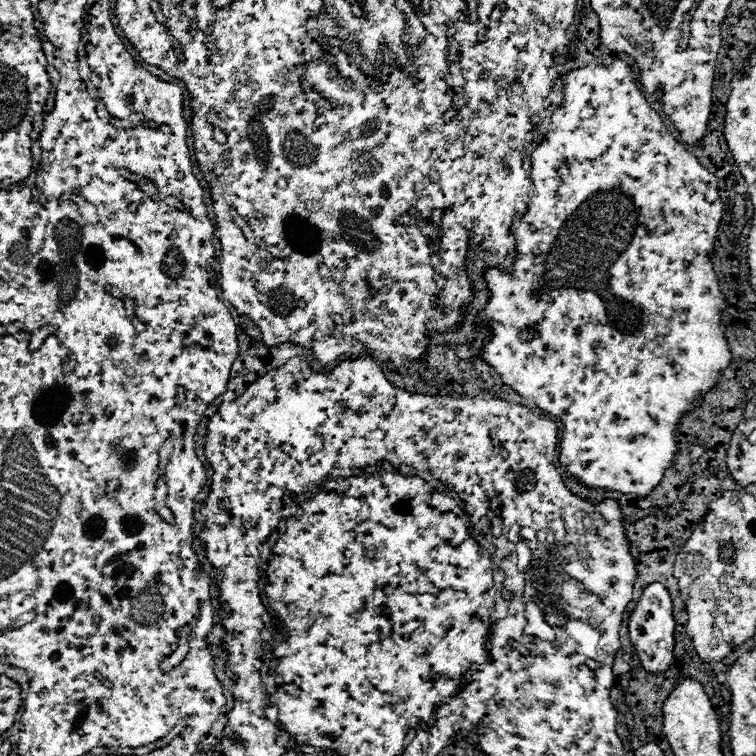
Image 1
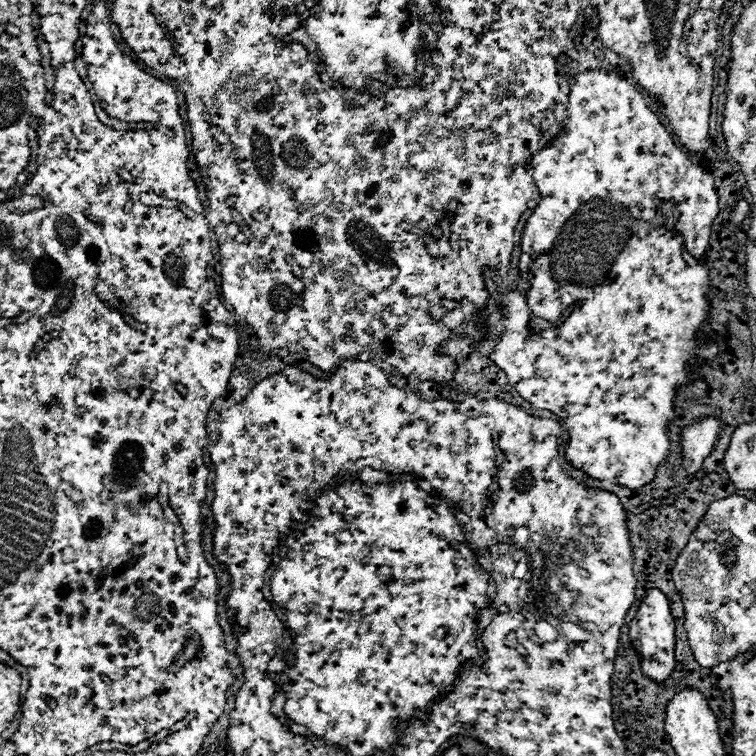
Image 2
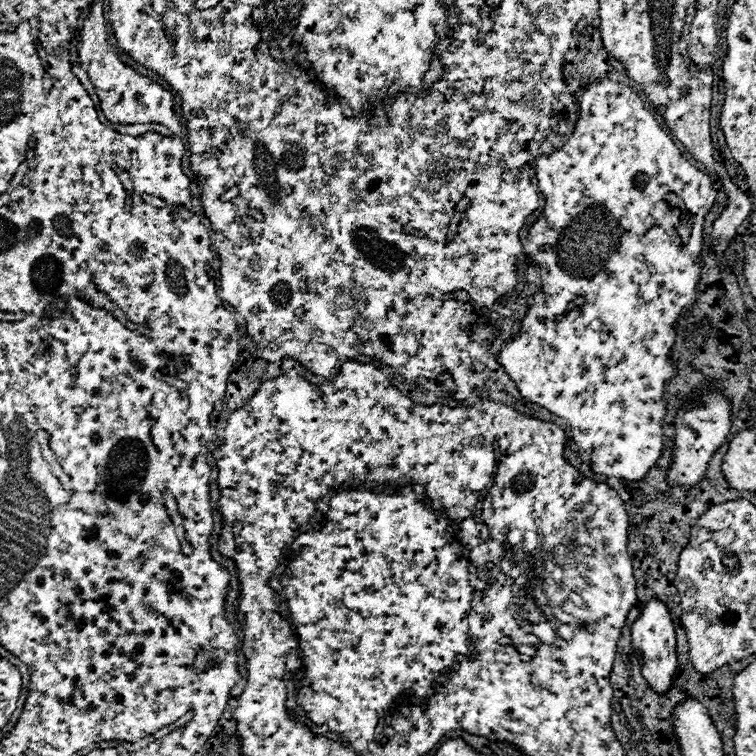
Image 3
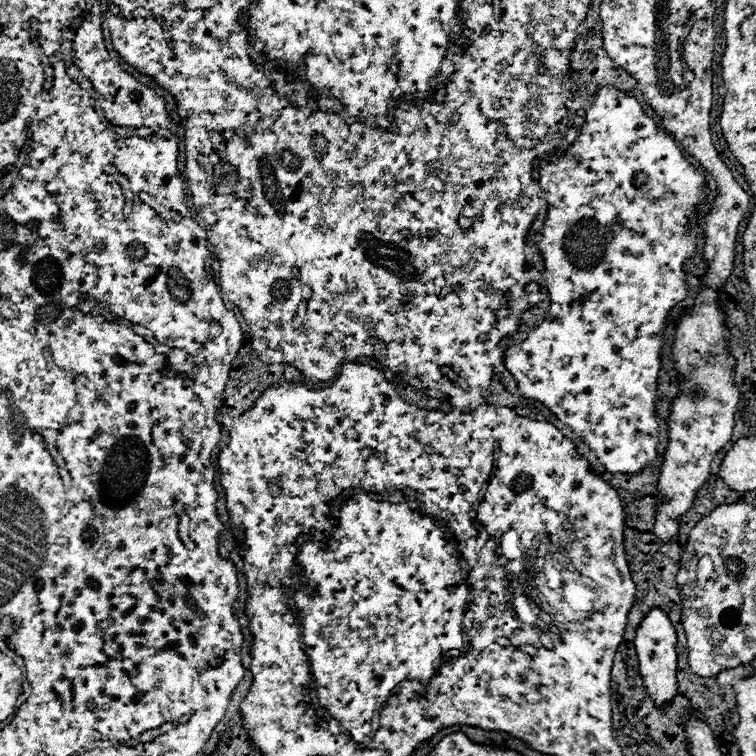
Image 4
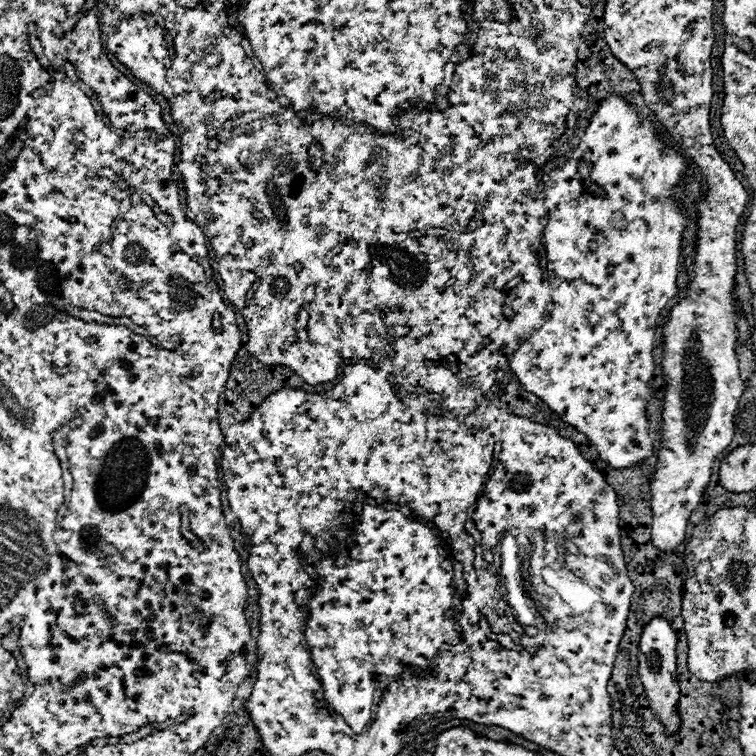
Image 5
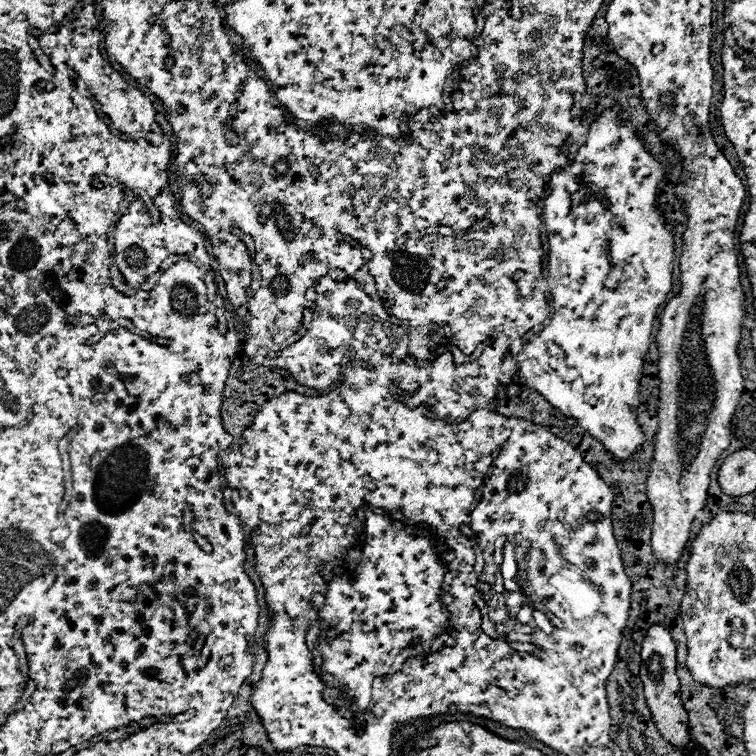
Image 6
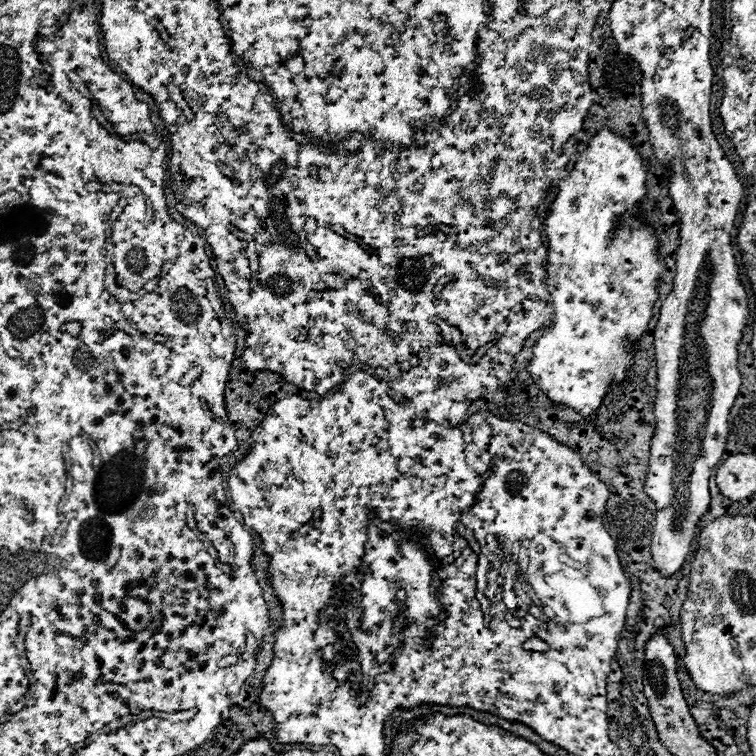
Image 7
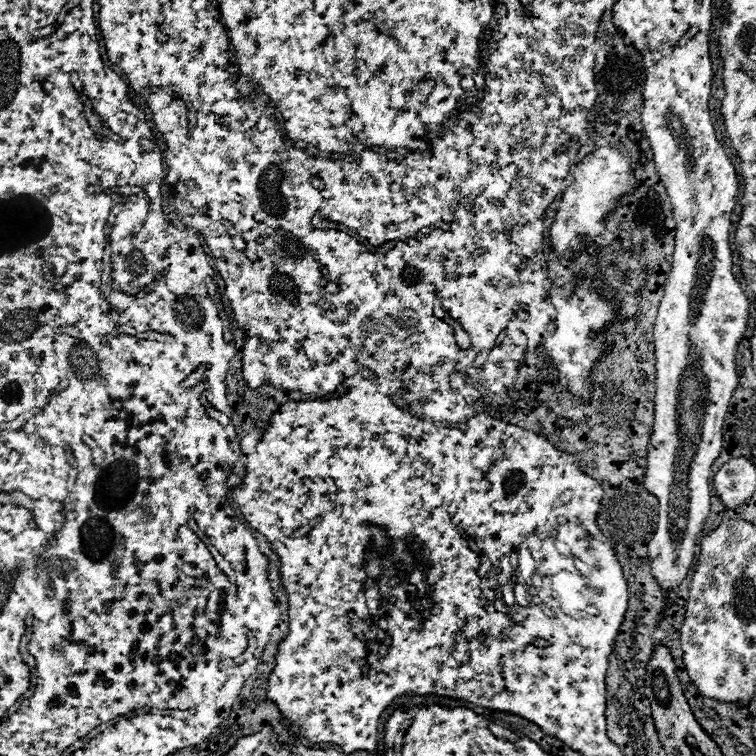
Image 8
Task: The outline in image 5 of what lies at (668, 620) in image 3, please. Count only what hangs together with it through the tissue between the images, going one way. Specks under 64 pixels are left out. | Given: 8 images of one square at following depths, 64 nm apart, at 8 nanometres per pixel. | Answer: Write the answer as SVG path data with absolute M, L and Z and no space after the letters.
M654 616L644 626L638 642L640 642L640 646L638 646L638 650L640 650L638 672L640 672L642 684L644 684L644 692L648 696L652 712L660 718L660 722L664 722L668 734L672 734L680 726L680 718L676 714L676 702L678 702L678 694L680 694L680 686L676 680L676 632L668 624L668 620Z

